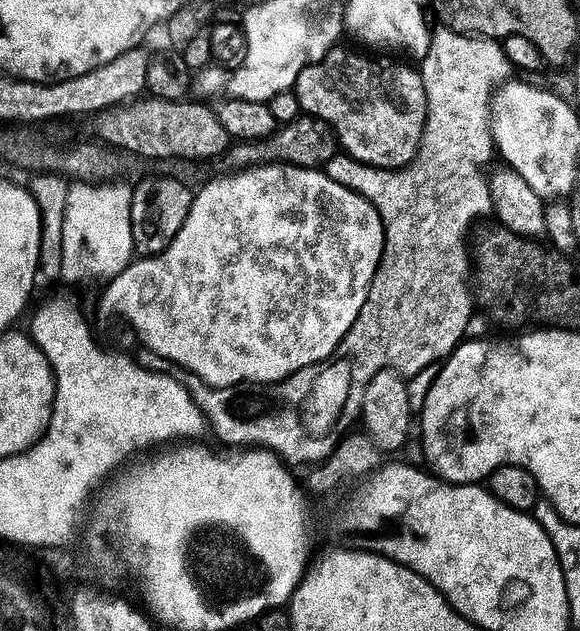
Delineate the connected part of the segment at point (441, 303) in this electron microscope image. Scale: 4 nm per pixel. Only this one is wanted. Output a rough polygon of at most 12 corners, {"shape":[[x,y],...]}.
{"shape":[[447,29],[422,61],[416,159],[338,153],[384,251],[356,335],[422,374],[472,323],[472,226],[493,214],[492,97],[514,65]]}

